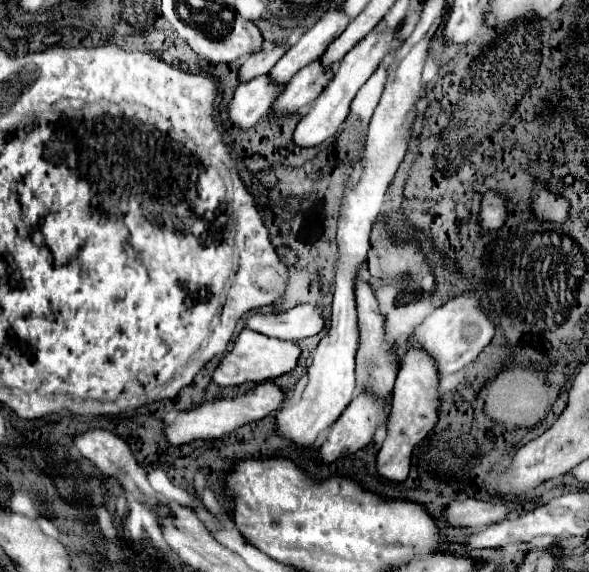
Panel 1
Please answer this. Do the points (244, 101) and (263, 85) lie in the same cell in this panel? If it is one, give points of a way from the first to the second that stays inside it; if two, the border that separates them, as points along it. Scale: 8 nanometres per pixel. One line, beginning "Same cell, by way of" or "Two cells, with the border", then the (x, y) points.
Same cell, by way of (256, 97)

